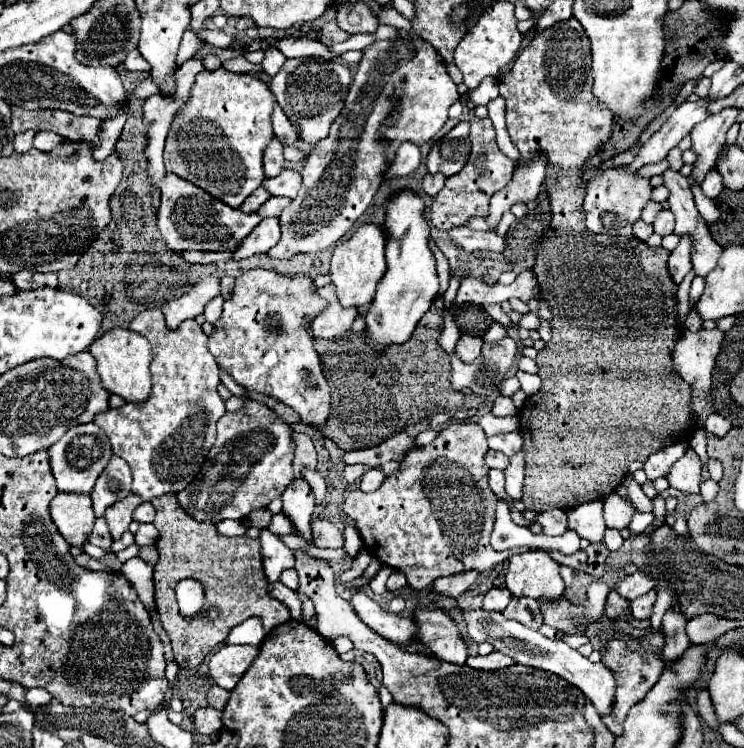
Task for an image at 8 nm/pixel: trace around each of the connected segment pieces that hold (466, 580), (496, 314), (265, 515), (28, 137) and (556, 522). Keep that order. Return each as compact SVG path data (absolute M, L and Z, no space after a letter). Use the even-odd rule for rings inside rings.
M466 570L462 574L452 574L452 576L444 576L438 578L434 582L434 590L448 594L448 596L460 596L462 592L466 592L476 580L478 580L478 572L476 570Z
M486 304L484 308L486 308L486 312L488 312L488 314L498 322L498 324L502 324L502 326L507 327L512 326L510 318L502 312L502 308L500 308L498 304L492 304L492 306L490 306L490 304Z
M268 508L264 510L254 510L248 514L248 526L256 526L256 528L266 528L270 524L270 518L272 518L272 512Z
M26 130L26 132L22 132L22 134L16 134L16 138L14 138L14 148L16 148L16 152L26 152L26 150L30 150L32 148L32 138L34 138L34 130Z
M556 508L536 514L534 520L530 520L530 522L538 522L544 528L544 534L550 534L550 536L558 536L558 534L564 534L568 530L566 512L556 510Z

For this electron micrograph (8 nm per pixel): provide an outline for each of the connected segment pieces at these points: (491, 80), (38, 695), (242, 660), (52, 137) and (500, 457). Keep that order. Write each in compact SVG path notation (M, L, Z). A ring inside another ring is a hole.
M486 77L480 83L480 85L474 89L470 90L466 96L468 96L468 102L472 102L474 106L478 104L488 104L492 98L498 96L498 81L497 77Z
M41 687L32 688L26 692L26 700L30 704L32 710L36 710L38 707L47 706L50 703L52 696L50 693Z
M222 646L218 652L212 654L209 661L210 676L214 682L224 688L232 690L242 674L248 670L252 658L256 656L258 648L256 646Z
M38 132L34 138L34 148L42 152L50 152L60 144L60 136L54 132Z
M488 450L488 454L486 454L486 464L488 464L490 468L500 468L500 470L504 470L504 468L508 466L508 456L506 456L506 454L500 454L500 452L496 452L496 450Z

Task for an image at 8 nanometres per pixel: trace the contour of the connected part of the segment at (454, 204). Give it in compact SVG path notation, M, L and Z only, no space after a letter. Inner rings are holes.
M490 118L472 120L470 140L472 140L472 152L470 152L468 164L462 168L462 172L446 178L444 188L440 190L438 196L434 196L434 202L430 206L432 224L440 230L462 226L472 216L486 216L492 194L502 190L514 174L514 162L508 156L504 156L496 144L496 130Z

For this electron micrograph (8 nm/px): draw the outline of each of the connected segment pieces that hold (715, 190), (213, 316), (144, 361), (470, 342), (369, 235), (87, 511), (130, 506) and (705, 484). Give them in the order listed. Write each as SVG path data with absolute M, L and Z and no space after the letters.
M714 168L714 170L710 170L708 174L706 174L706 178L704 178L704 182L700 184L700 188L702 188L702 192L708 196L708 198L712 198L712 200L716 200L718 196L720 196L720 192L722 192L722 174Z
M222 296L212 298L212 300L206 304L206 308L204 308L204 318L214 324L214 322L220 318L220 314L222 314L222 304L224 304L224 298L222 298Z
M114 328L114 330L106 332L104 336L100 336L88 348L88 352L96 358L96 372L102 380L102 386L110 394L116 394L132 404L140 404L150 396L152 380L150 380L148 364L150 364L152 354L150 354L150 344L142 334L124 330L124 328Z
M460 334L454 354L462 360L462 362L474 362L480 356L480 338L478 336L470 336L470 334Z
M362 224L354 236L348 242L342 242L336 246L332 252L332 262L330 262L330 274L332 274L332 284L336 286L338 300L344 308L350 306L364 306L374 298L376 284L382 280L386 274L386 260L384 260L384 232L376 224Z
M60 492L50 502L50 514L58 532L70 546L82 548L88 542L88 536L96 520L90 496L74 496Z
M130 494L128 498L124 498L122 502L116 502L114 506L110 506L104 514L106 522L108 522L108 528L110 528L110 534L114 540L118 540L126 530L128 530L128 524L132 522L132 512L134 508L140 504L142 500L136 496L136 494Z
M704 478L700 482L700 496L702 496L702 500L710 502L716 494L718 494L718 482L714 482L712 478Z

